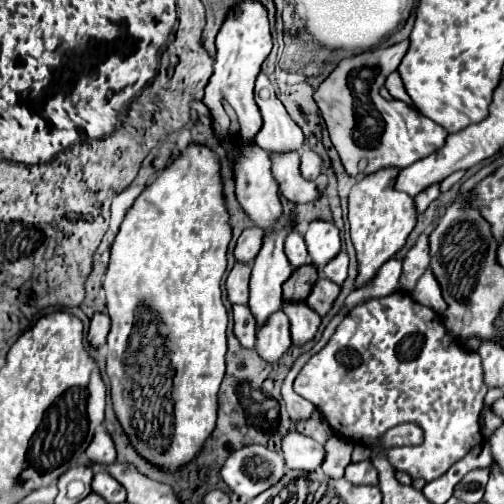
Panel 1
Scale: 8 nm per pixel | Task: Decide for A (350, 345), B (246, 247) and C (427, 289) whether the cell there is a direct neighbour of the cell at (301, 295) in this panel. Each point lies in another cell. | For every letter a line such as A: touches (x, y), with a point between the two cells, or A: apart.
A: apart
B: apart
C: apart

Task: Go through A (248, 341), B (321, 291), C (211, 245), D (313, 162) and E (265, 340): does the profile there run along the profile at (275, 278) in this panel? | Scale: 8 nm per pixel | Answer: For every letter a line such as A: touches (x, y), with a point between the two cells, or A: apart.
A: touches (253, 316)
B: apart
C: apart
D: apart
E: touches (268, 318)

